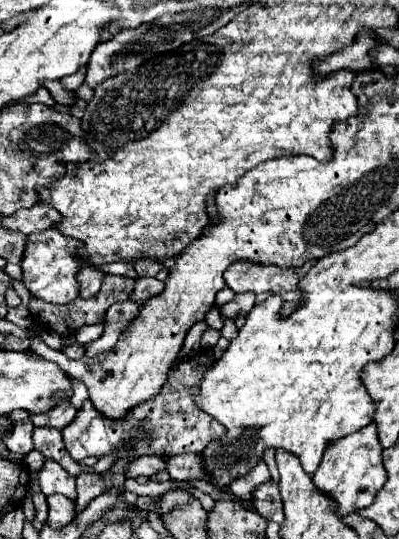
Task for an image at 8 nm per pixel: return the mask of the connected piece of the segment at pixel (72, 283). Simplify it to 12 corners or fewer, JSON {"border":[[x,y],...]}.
{"border":[[55,227],[27,237],[21,281],[53,305],[79,293],[81,243]]}

